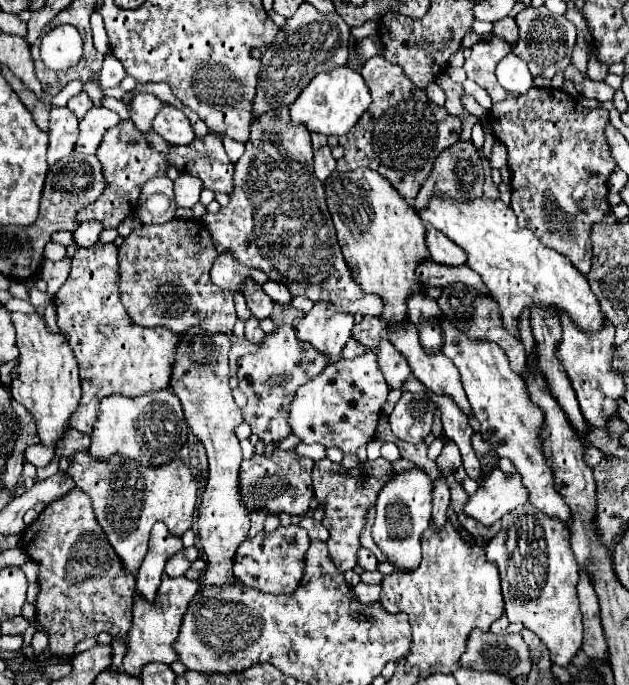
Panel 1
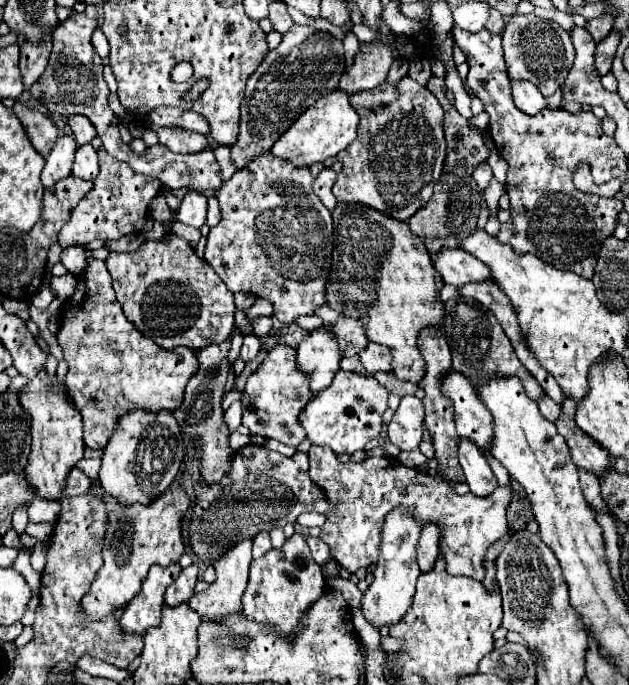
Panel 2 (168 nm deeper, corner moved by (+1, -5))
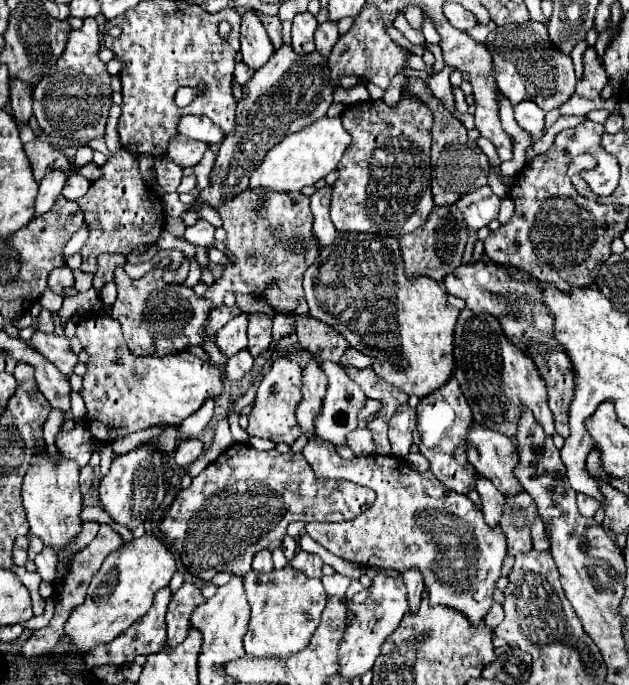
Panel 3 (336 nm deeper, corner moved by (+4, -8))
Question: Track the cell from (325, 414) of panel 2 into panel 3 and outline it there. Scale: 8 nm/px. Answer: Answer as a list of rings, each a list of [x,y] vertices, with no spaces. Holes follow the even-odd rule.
[[[322,362],[322,370],[328,376],[328,392],[324,396],[322,410],[314,422],[314,434],[326,442],[332,442],[334,446],[346,446],[346,436],[348,432],[358,428],[358,412],[366,404],[366,394],[362,388],[348,378],[342,366],[332,364],[332,362]]]

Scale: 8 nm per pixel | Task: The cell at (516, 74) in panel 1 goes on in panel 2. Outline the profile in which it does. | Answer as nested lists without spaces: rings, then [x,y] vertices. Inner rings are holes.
[[[513,81],[513,99],[517,109],[527,115],[535,115],[547,105],[539,89],[535,89],[535,85],[531,85],[529,81]]]

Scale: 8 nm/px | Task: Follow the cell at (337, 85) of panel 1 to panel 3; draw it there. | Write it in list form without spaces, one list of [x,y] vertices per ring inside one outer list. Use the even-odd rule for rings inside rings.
[[[324,116],[312,122],[310,126],[286,136],[280,144],[276,144],[272,152],[268,152],[264,162],[252,172],[250,188],[276,188],[278,192],[302,190],[304,186],[316,184],[330,170],[334,170],[348,146],[350,134],[344,130],[340,116]]]

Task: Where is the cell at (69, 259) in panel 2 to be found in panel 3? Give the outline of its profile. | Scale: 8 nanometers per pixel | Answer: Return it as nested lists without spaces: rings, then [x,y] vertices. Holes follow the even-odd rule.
[[[60,266],[60,268],[54,268],[48,276],[48,284],[54,292],[62,294],[64,288],[68,286],[74,286],[74,276],[72,276],[72,268],[70,266]]]

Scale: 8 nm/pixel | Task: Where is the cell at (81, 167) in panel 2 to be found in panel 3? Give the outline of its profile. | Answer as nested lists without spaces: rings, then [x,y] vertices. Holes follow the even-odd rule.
[[[72,174],[72,176],[68,176],[68,180],[64,184],[62,196],[66,196],[68,200],[78,200],[80,196],[84,196],[84,192],[88,192],[88,188],[90,188],[88,178],[84,178],[82,174]]]

